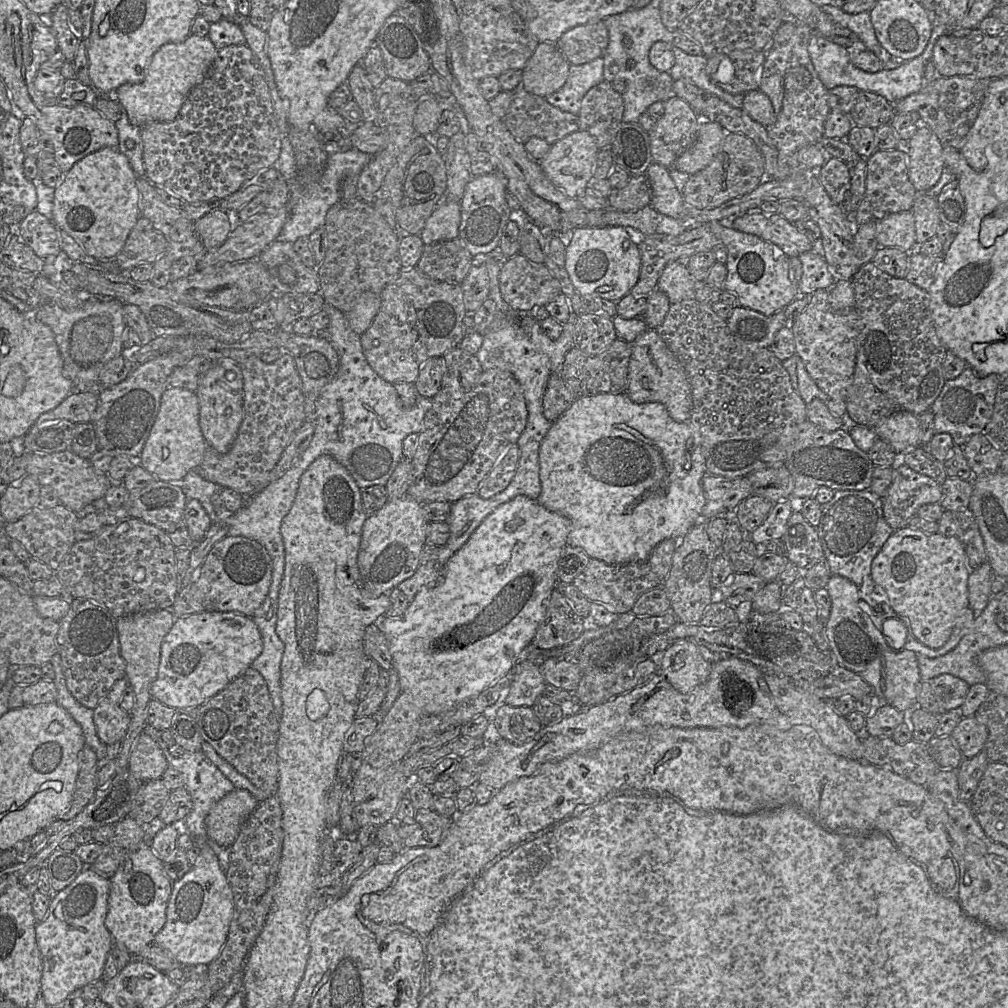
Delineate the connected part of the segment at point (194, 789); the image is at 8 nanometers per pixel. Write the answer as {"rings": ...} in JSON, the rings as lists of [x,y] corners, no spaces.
{"rings":[[[146,724],[142,733],[150,736],[158,744],[165,756],[165,759],[167,760],[168,767],[173,767],[182,773],[185,783],[184,788],[188,791],[192,798],[192,810],[185,817],[183,822],[179,823],[176,827],[179,834],[188,833],[195,840],[195,844],[207,843],[217,856],[222,870],[226,872],[229,867],[230,847],[222,847],[213,840],[209,839],[205,827],[205,818],[217,801],[235,789],[233,783],[225,775],[223,775],[223,773],[206,757],[202,751],[193,753],[185,752],[181,757],[173,757],[168,751],[169,746],[162,740],[162,731]]]}

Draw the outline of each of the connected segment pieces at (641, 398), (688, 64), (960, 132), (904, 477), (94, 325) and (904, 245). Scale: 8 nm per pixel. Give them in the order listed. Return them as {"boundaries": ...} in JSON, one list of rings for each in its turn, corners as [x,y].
{"boundaries":[[[[647,329],[632,343],[626,394],[638,404],[662,403],[671,418],[677,422],[688,421],[691,417],[693,400],[687,374],[682,364],[658,335],[656,329]]],[[[673,46],[675,63],[669,70],[673,80],[686,80],[703,92],[708,92],[736,108],[743,107],[744,94],[731,94],[716,85],[707,73],[708,58],[702,55],[689,55]]],[[[939,76],[928,85],[899,100],[894,105],[894,113],[915,111],[921,117],[921,124],[927,125],[937,135],[941,144],[960,150],[967,140],[967,135],[975,122],[985,93],[992,78],[966,76]]],[[[898,458],[893,467],[893,480],[882,497],[883,513],[886,522],[895,531],[908,526],[909,520],[917,515],[918,509],[925,504],[940,503],[942,500],[942,488],[934,479],[915,472]]],[[[104,315],[79,320],[69,337],[70,357],[80,366],[93,365],[108,349],[112,334],[110,319]]],[[[911,210],[889,214],[876,222],[880,247],[896,247],[905,252],[912,252],[917,248],[915,220]]]]}

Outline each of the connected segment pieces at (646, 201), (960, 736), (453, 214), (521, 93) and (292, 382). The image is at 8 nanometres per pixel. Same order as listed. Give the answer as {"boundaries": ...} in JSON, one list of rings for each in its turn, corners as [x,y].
{"boundaries":[[[[646,174],[631,176],[621,188],[611,188],[606,198],[609,208],[622,212],[640,210],[651,204],[651,188]]],[[[975,715],[963,717],[950,735],[965,758],[979,754],[988,739],[988,730]]],[[[442,201],[427,220],[420,237],[425,245],[459,238],[461,204]]],[[[522,87],[514,91],[513,100],[503,121],[509,132],[523,144],[532,137],[539,137],[552,145],[579,130],[578,115],[562,111],[547,102],[545,97],[529,93]]],[[[283,352],[272,363],[251,356],[239,364],[243,376],[244,416],[237,437],[226,453],[207,448],[202,462],[194,470],[221,488],[231,488],[245,498],[262,491],[270,483],[269,474],[295,433],[306,422],[305,393],[294,357]]]]}

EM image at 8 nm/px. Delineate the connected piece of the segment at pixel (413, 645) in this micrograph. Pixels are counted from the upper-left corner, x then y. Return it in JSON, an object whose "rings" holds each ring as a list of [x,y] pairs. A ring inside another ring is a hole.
{"rings":[[[517,495],[496,508],[482,521],[466,543],[451,557],[440,579],[435,584],[421,588],[403,614],[397,617],[384,616],[378,621],[379,628],[389,645],[393,667],[398,673],[401,692],[411,695],[413,702],[423,712],[423,716],[449,711],[461,702],[478,695],[510,671],[520,660],[521,652],[532,643],[535,633],[543,621],[551,592],[558,585],[558,561],[563,548],[567,545],[567,536],[571,529],[572,523],[568,518],[547,510],[536,500],[524,495]]]}

